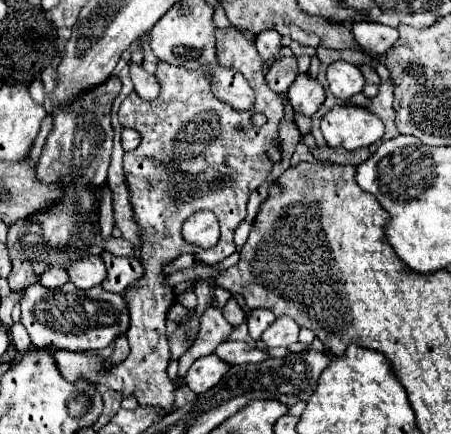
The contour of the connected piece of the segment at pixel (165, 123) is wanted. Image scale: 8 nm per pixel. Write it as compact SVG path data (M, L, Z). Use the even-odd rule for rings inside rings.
M217 29L217 63L221 67L229 67L239 71L255 91L255 105L249 111L235 111L227 103L221 103L213 91L209 77L199 69L191 71L185 67L173 67L169 63L157 61L155 77L159 79L161 93L155 101L141 99L135 91L125 97L119 107L119 123L141 133L141 145L133 153L125 153L123 157L123 171L125 183L129 189L129 201L133 209L133 221L139 227L141 237L141 265L145 267L145 275L133 281L125 291L123 297L129 303L131 325L127 331L131 353L125 363L111 367L109 371L103 369L101 357L89 357L85 353L69 353L57 351L55 359L61 367L61 373L69 383L75 383L77 377L87 377L95 385L107 385L113 391L119 391L123 397L137 397L139 405L153 405L161 407L161 411L175 409L175 385L167 375L167 365L171 361L171 351L165 335L165 319L169 305L175 303L173 287L165 283L163 267L177 259L183 253L195 255L195 261L203 265L217 265L231 253L235 253L233 233L241 221L247 217L247 201L251 195L251 187L259 187L269 171L271 161L265 155L265 149L273 147L273 139L279 139L279 123L283 117L283 101L281 97L271 91L263 77L263 59L245 35L229 29ZM255 113L267 115L267 123L263 127L255 127L251 117ZM153 161L157 161L165 173L183 175L197 183L199 187L191 191L173 191L165 189L161 181L151 181L153 177L141 177L143 169L153 169ZM221 181L223 185L219 191L211 191L209 185ZM199 209L211 209L219 223L221 223L221 239L211 249L201 249L197 245L185 243L181 237L183 221Z

